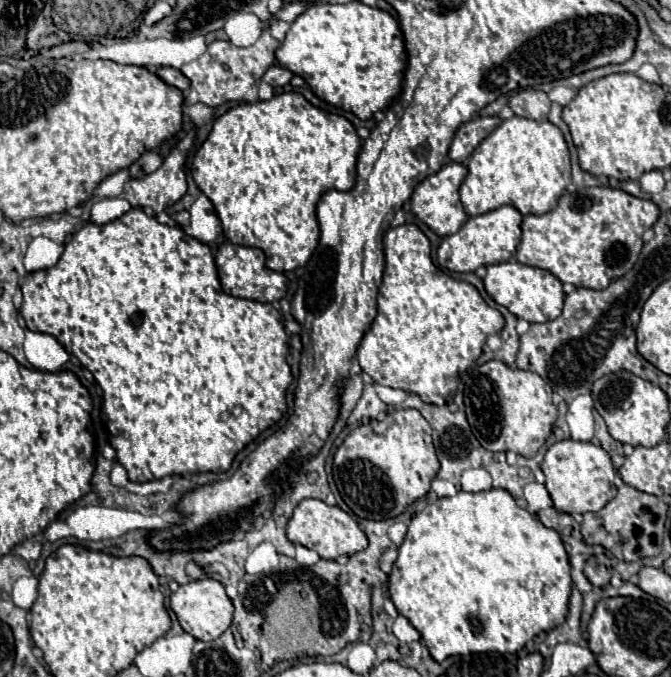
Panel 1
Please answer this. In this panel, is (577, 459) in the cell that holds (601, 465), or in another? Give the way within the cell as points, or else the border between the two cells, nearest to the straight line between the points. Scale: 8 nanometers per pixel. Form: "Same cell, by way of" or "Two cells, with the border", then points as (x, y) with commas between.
Same cell, by way of (594, 452)

